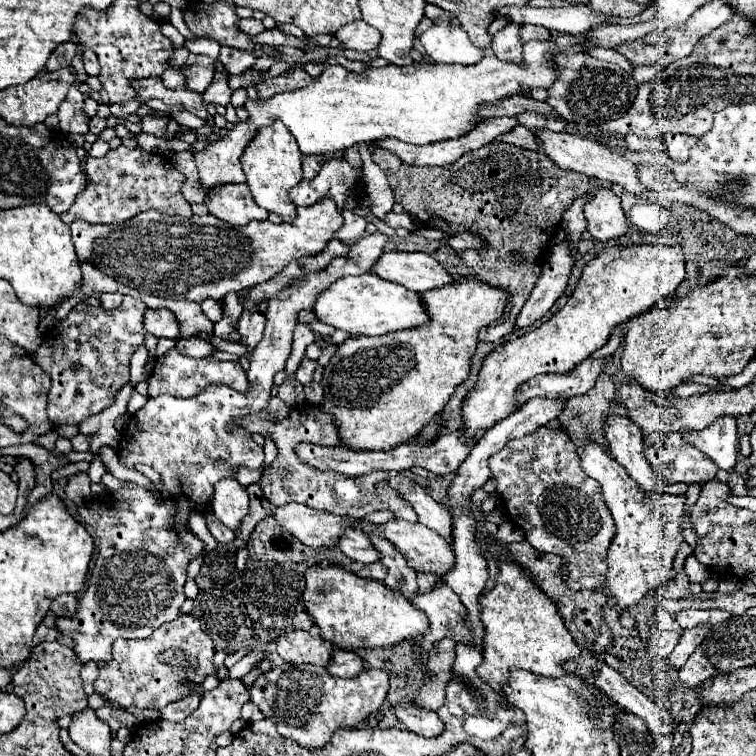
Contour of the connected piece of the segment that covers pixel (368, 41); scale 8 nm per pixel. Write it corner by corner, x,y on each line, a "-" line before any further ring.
352,21
344,25
336,37
342,41
346,49
356,49
356,51
370,51
376,49
380,43
380,31
368,25
366,21

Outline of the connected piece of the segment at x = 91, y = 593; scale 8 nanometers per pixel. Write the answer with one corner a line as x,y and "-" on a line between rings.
380,231
366,235
358,241
352,243
348,257
336,257
326,269
318,273
306,273
302,281
296,281
290,287
284,287
276,297
268,301
268,311
266,311
266,329
262,341
256,345
252,353
252,369
248,371
248,381
250,381
250,391
238,393
226,385
208,385
198,397
194,399
178,399
170,395
160,395
160,397
150,397
142,409
138,409
126,429
120,435
120,461
126,463
128,467
134,467
134,463
146,463
152,465
160,475
162,475
162,485
152,487
152,491
142,489
134,483
124,483
120,491
106,493
102,497
94,497
86,501
82,507
78,507
78,517
88,529
92,537
98,541
98,557
94,561
94,569
90,573
86,591
78,599
78,609
74,615
64,617
60,615
56,621
56,629
72,639
72,651
78,657
78,661
84,665
88,661
110,661
112,655
112,643
118,637
124,639
144,639
150,637
154,629
158,629
162,623
174,621
180,615
180,607
186,601
184,595
184,583
186,583
186,569
188,561
194,559
196,555
202,553
204,543
186,529
188,525
188,513
200,509
200,511
210,511
210,501
212,501
212,491
214,483
220,481
222,477
234,477
234,467
244,465
250,469
260,469
264,461
264,451
260,445
254,443
252,435
246,433
244,429
232,429
228,431
226,425
234,417
242,417
252,411
262,411
268,405
270,399
270,387
274,385
272,379
274,375
284,369
286,359
290,355
292,347
292,331
296,327
296,315
302,309
312,309
318,293
326,291
338,277
344,275
362,275
372,269
372,265
378,261
382,255
382,247
386,245
388,237

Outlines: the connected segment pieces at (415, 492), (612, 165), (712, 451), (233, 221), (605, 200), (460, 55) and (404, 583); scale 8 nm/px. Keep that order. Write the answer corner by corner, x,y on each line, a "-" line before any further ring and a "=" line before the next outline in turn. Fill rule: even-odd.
390,473
388,483
392,489
398,489
406,501
412,503
418,515
418,523
426,525
428,529
442,535
448,543
452,543
452,515
448,509
436,503
414,479
402,473
=
536,129
534,137
540,143
540,151
548,159
552,159
560,169
586,173
588,177
596,177
596,179
608,181
608,183
618,183
634,195
640,195
640,193
646,191
646,187
636,177
636,167
630,165
630,161
622,161
622,157
614,157
614,153
610,153
604,145
600,145
598,141
594,141
590,137
574,135
574,133
554,133
554,131
548,131
548,129
=
722,417
702,433
686,433
684,439
696,449
700,449
720,469
724,471
734,469
738,455
738,435
736,421
732,417
=
226,183
212,187
206,191
206,207
214,217
230,225
246,225
250,221
268,219
268,211
252,201
246,183
=
596,187
584,205
584,215
588,219
588,231
594,239
606,241
628,231
626,217
620,207
620,197
608,187
=
432,25
430,29
426,29
422,35
420,35
420,41
426,49
426,55
430,55
436,63
460,63
460,65
474,65
478,63
488,51
486,49
480,49
476,47
470,39
468,39
468,33
460,27
442,27
442,25
=
372,533
370,539
378,545
378,551
382,553
382,563
388,567
388,573
384,584
390,589
396,589
404,594
413,594
418,591
416,571
406,565
404,557
386,541
384,537
378,537
378,533

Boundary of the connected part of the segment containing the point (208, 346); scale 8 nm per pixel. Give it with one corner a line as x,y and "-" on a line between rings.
188,337
182,341
176,341
176,349
180,353
186,353
188,357
206,357
206,355
216,353
216,347
210,341
200,339
200,337

